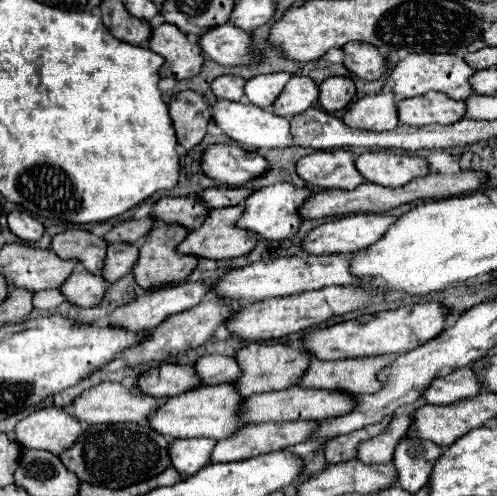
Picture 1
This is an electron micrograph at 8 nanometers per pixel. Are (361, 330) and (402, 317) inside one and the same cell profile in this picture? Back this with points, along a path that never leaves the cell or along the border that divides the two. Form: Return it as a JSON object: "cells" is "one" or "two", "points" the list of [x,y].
{"cells":"one","points":[[380,327]]}

